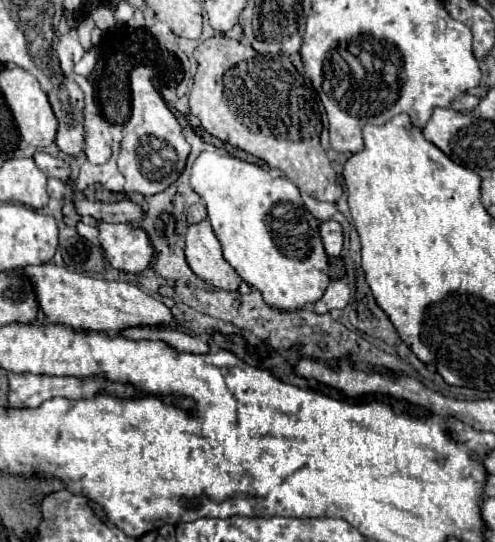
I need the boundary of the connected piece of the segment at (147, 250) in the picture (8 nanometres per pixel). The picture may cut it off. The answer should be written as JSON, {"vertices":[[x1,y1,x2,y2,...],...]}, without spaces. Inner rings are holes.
{"vertices":[[99,223,99,243,105,251,105,259,117,271,141,275,153,259,149,237,141,227,129,223]]}

